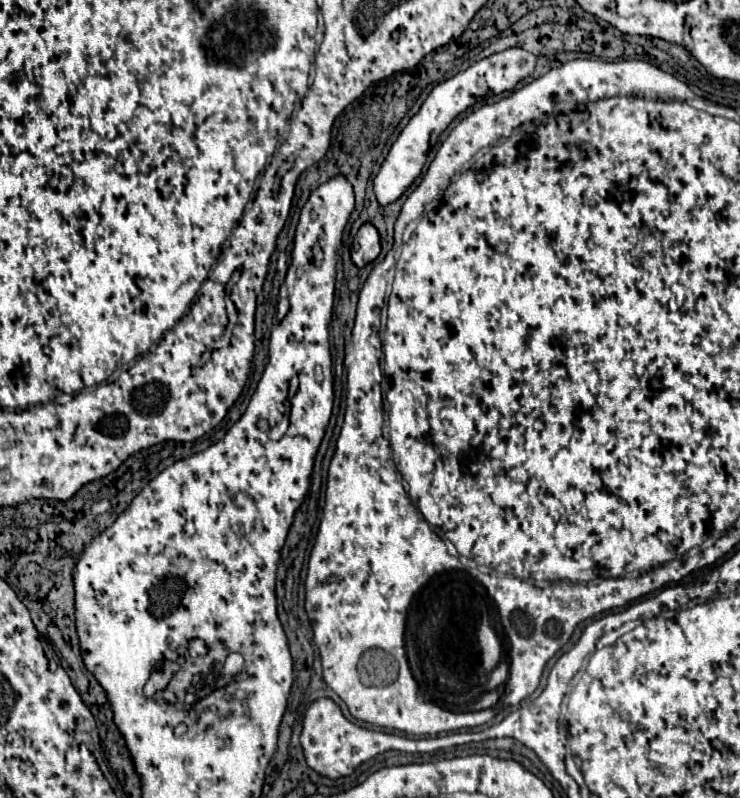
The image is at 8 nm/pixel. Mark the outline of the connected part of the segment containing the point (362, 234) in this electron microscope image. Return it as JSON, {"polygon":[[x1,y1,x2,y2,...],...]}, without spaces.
{"polygon":[[364,223,352,241,352,261,364,267,380,255,380,235,372,223]]}

